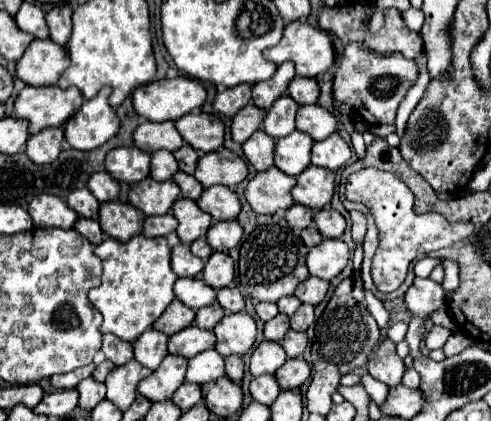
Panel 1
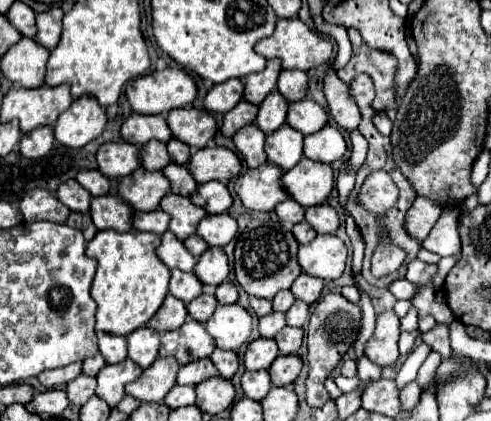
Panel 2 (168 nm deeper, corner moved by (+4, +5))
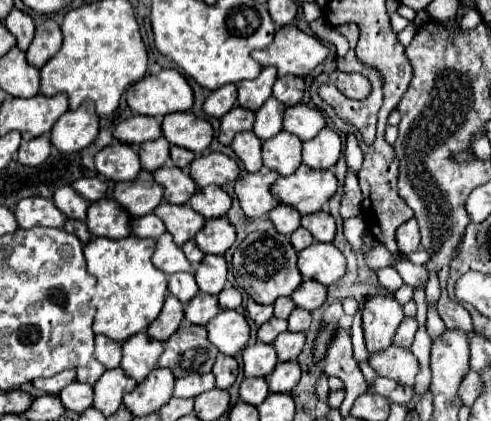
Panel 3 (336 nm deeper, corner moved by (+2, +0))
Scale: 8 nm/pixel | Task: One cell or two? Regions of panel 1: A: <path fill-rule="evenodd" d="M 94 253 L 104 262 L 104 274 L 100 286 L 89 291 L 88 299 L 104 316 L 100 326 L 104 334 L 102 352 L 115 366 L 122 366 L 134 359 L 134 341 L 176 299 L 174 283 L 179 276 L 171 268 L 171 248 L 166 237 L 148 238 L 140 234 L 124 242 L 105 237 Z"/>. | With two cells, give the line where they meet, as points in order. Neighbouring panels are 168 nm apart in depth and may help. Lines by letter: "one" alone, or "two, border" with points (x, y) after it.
A: two, border (104, 334), (107, 332), (112, 333), (125, 341), (133, 342)

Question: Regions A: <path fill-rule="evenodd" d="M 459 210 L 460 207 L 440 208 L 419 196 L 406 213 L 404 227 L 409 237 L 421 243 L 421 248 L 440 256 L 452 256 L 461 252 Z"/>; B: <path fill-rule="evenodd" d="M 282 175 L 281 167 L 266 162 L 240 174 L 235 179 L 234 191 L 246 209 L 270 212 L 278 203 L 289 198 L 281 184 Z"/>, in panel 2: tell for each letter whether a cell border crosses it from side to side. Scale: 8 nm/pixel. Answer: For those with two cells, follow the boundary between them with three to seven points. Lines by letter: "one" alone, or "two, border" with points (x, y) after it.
A: two, border (443, 208), (431, 226), (422, 243)
B: one

